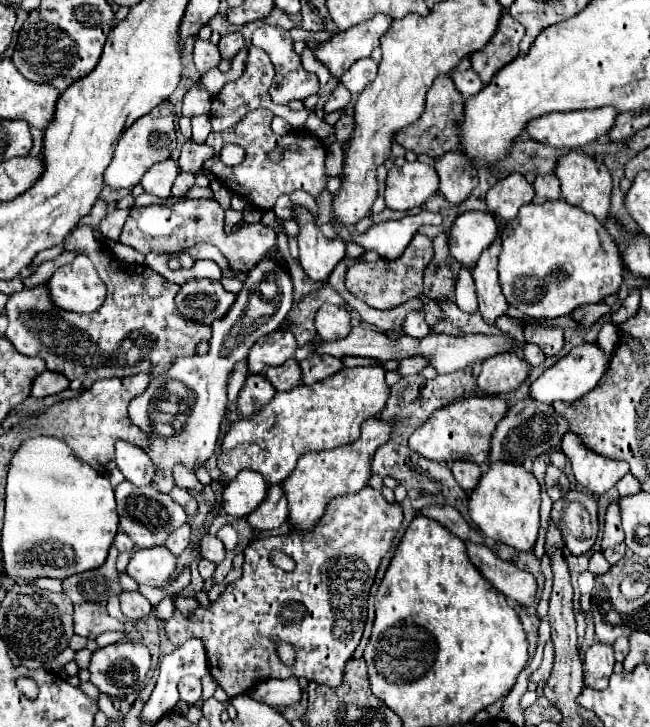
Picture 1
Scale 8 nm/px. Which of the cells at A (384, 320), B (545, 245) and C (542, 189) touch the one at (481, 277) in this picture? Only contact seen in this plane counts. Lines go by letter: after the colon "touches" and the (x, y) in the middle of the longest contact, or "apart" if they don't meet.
A: apart
B: touches (498, 272)
C: apart

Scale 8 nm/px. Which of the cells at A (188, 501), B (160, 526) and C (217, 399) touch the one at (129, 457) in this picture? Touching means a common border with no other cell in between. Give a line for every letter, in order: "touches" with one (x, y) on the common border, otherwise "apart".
A: apart
B: touches (137, 485)
C: touches (154, 465)

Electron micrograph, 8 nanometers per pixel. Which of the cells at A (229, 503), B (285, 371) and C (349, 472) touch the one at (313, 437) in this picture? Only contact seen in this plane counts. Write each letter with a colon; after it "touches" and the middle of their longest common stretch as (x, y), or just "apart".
A: touches (253, 471)
B: touches (288, 389)
C: touches (328, 449)

